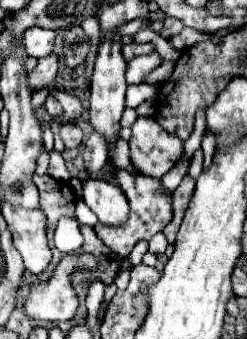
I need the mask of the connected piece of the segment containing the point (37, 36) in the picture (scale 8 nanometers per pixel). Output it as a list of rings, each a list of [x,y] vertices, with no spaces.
[[[27,28],[23,34],[23,48],[27,52],[27,56],[33,58],[43,58],[49,56],[53,52],[53,44],[55,44],[55,32],[53,30],[45,30],[45,28]]]

